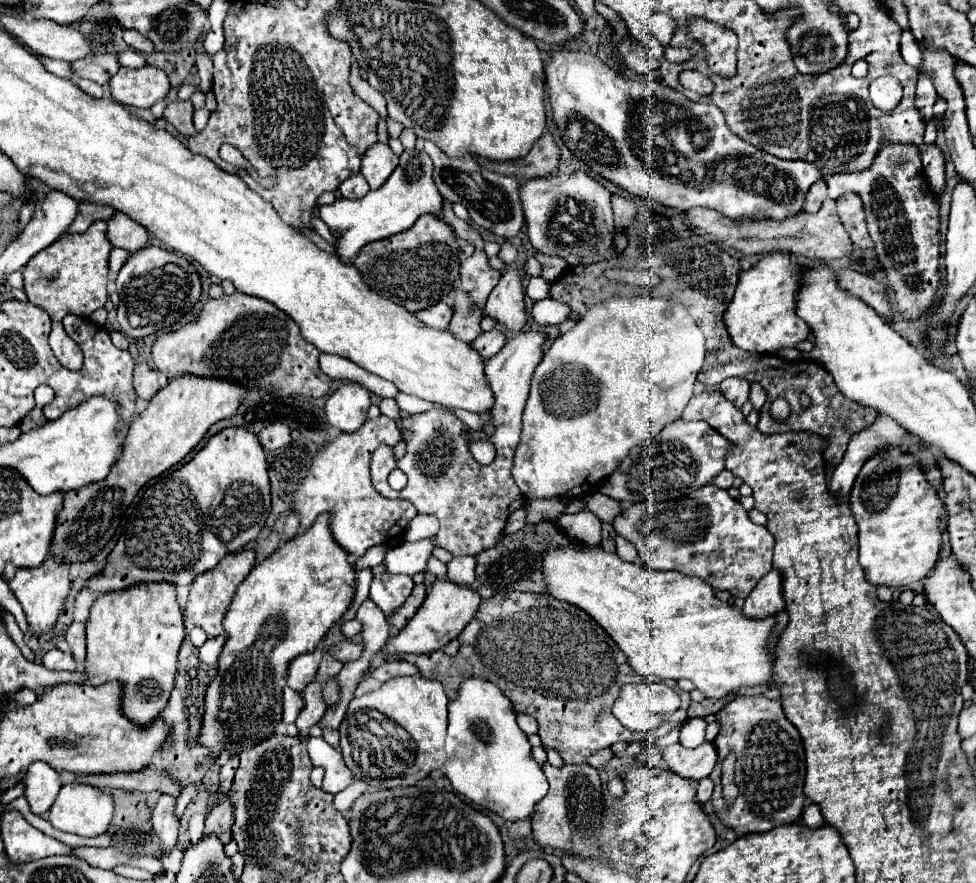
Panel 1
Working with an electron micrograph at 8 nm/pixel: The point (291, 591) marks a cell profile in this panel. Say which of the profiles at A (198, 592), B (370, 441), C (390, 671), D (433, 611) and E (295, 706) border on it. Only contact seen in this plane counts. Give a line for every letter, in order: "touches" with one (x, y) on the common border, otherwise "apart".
A: touches (233, 596)
B: touches (330, 530)
C: apart
D: apart
E: touches (280, 702)

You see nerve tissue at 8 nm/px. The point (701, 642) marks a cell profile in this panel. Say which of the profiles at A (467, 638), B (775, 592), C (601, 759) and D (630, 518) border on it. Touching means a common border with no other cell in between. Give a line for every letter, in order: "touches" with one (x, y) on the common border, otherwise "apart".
A: touches (595, 620)
B: touches (755, 617)
C: apart
D: touches (679, 572)

